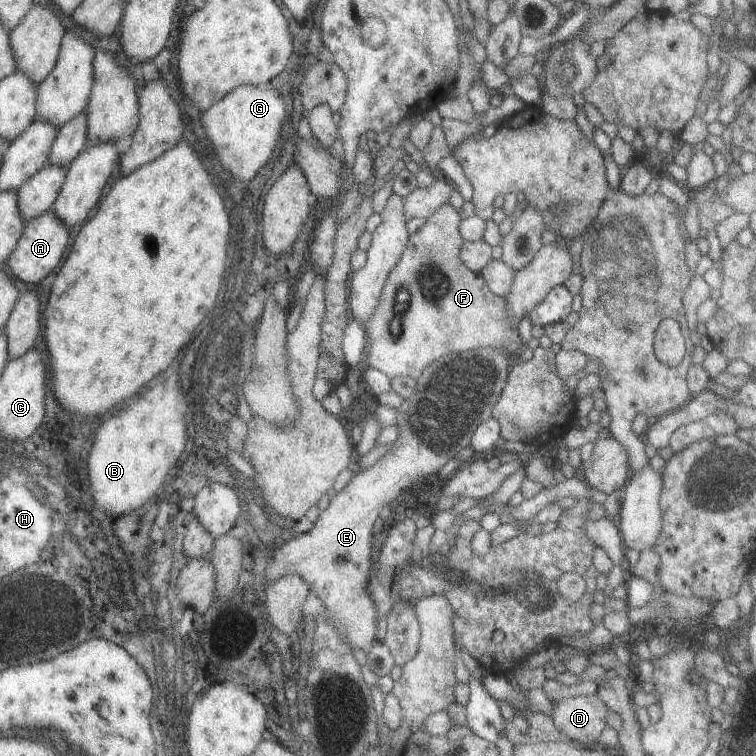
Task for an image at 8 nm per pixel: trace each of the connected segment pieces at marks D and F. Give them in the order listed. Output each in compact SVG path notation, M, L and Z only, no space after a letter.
M594 693L552 702L548 716L567 739L591 747L606 726L607 712L607 706Z
M447 203L439 206L413 234L408 234L405 250L387 274L373 314L365 322L365 364L368 368L385 374L390 380L407 376L415 381L431 362L443 354L490 348L503 352L510 358L524 343L516 328L511 328L507 320L505 298L492 294L480 276L470 272L459 261L459 249L463 244L457 229L459 222L459 212Z

